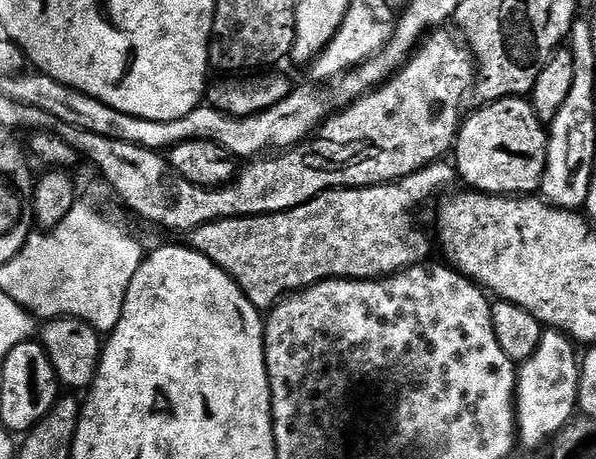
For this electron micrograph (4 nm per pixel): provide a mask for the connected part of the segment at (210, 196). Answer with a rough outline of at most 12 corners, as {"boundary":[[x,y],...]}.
{"boundary":[[452,28],[227,185],[148,144],[58,133],[134,213],[188,234],[329,189],[400,181],[454,148],[478,76]]}

